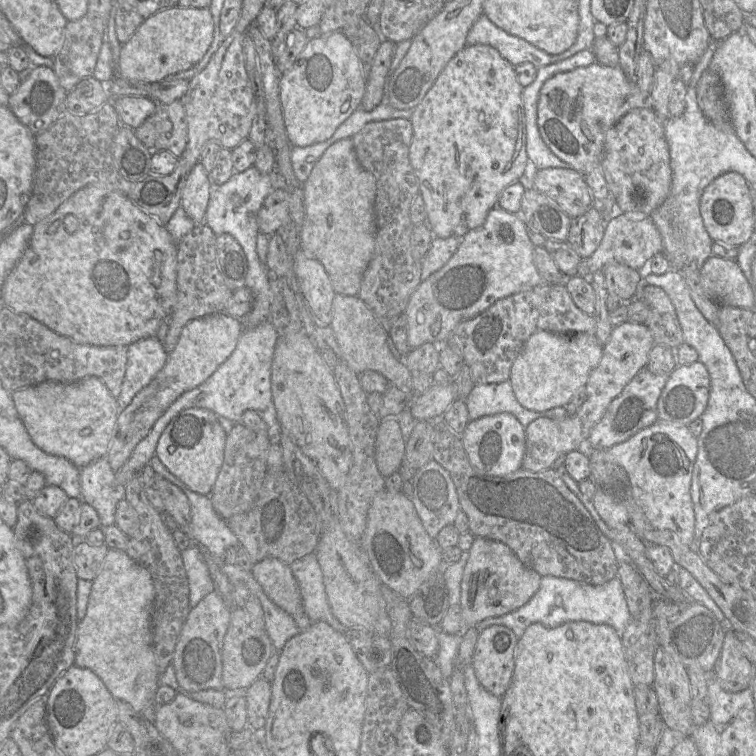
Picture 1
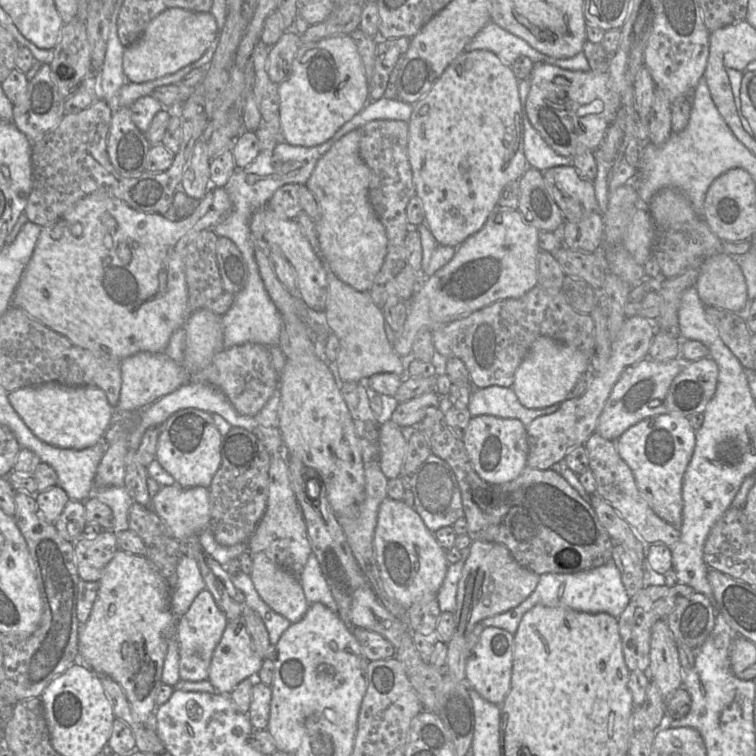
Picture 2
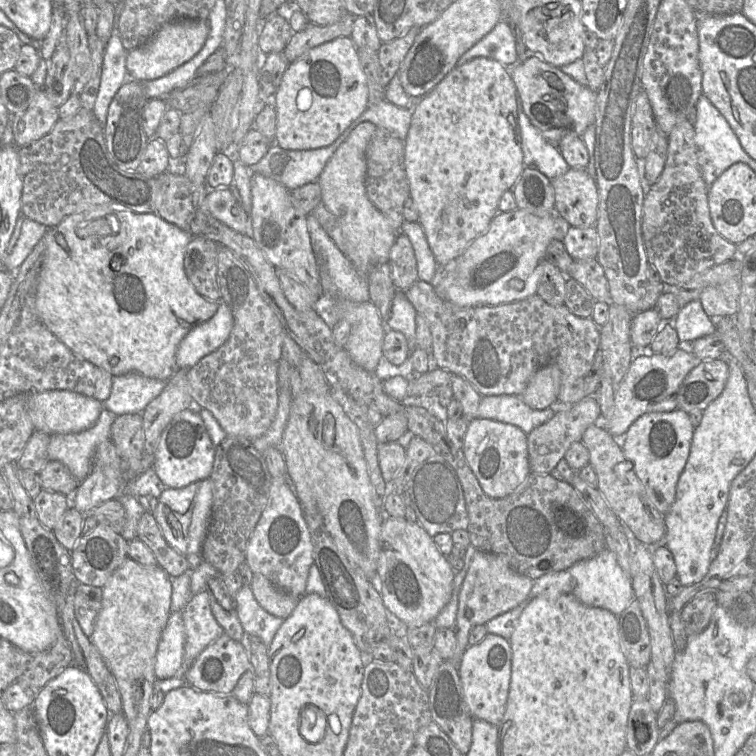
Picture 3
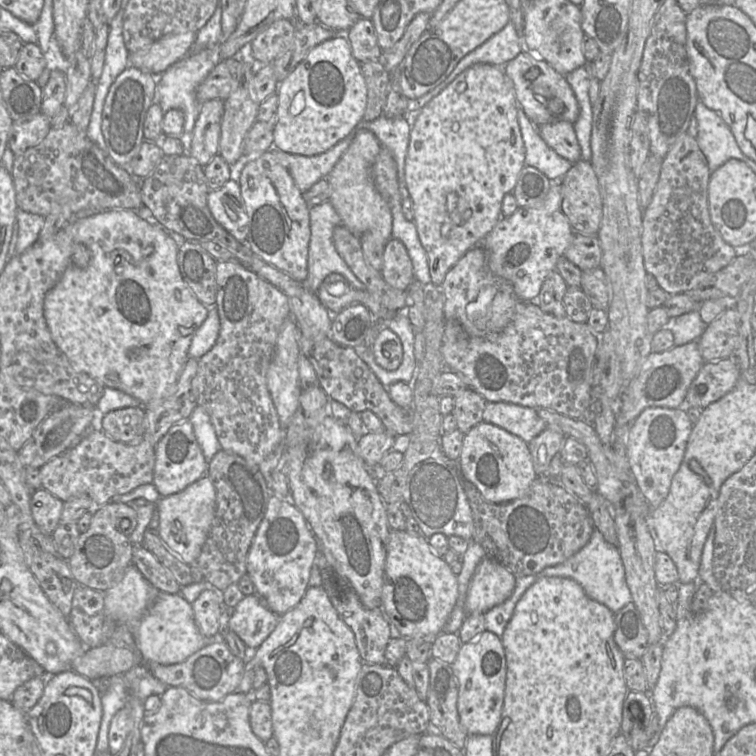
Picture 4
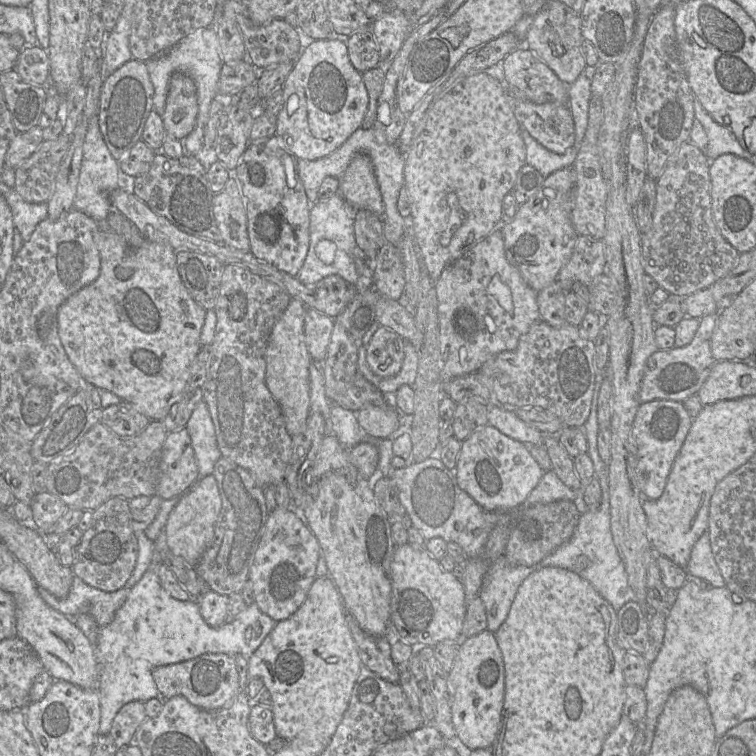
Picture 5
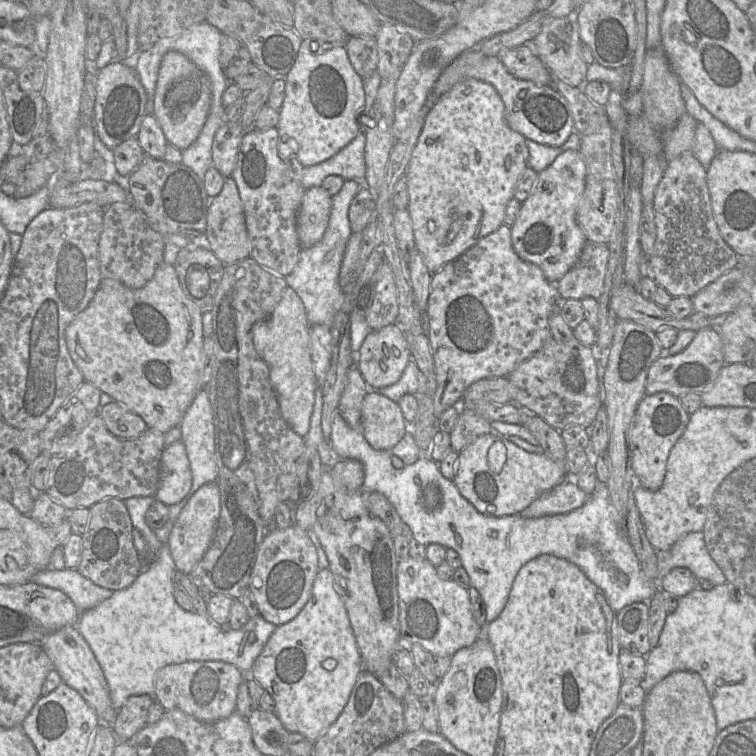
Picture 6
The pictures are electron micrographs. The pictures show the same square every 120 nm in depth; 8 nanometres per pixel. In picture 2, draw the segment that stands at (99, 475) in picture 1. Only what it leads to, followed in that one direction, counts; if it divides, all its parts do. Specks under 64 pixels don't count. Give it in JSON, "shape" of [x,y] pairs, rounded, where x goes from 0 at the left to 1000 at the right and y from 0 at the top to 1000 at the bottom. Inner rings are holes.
{"shape":[[[164,643],[126,646],[122,657],[144,669],[149,677],[149,704],[171,701],[169,677],[177,665],[176,659]]]}

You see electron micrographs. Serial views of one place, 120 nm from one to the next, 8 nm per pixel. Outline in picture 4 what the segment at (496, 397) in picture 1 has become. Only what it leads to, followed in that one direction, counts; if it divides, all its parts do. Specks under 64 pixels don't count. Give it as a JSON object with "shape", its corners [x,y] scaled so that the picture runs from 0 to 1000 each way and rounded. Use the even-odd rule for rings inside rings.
{"shape":[[[644,530],[639,556],[688,578],[696,586],[724,565],[710,541],[669,530]]]}

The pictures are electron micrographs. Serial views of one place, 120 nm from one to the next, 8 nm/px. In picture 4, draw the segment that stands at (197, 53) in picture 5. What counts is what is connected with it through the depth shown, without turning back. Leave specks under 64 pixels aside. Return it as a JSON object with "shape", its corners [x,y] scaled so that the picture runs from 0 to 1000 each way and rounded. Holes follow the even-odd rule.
{"shape":[[[288,62],[286,65],[269,65],[262,70],[247,71],[226,86],[208,102],[205,116],[205,135],[209,136],[218,151],[225,144],[237,144],[243,149],[242,175],[254,176],[266,147],[266,136],[259,131],[259,116],[269,108],[278,94],[291,81]]]}

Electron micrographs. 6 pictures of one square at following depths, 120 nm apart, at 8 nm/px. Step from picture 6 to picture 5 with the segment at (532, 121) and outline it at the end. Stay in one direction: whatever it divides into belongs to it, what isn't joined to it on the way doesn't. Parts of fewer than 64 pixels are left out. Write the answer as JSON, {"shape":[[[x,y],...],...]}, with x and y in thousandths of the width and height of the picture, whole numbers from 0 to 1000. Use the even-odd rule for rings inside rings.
{"shape":[[[677,127],[679,148],[687,164],[726,200],[746,204],[759,192],[761,165],[750,138],[709,138]]]}

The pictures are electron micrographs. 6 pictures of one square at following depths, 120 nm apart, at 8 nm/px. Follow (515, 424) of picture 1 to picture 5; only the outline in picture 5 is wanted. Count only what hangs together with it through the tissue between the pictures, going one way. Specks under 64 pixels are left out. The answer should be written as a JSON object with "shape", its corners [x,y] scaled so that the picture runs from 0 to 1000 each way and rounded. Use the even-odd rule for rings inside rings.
{"shape":[[[646,561],[611,583],[601,623],[606,643],[643,676],[679,676],[688,671],[720,627],[693,586]],[[659,586],[665,590],[663,597],[657,595]]]}

